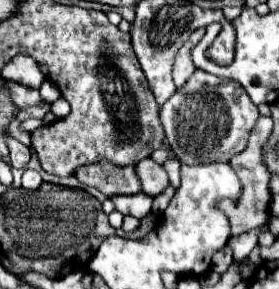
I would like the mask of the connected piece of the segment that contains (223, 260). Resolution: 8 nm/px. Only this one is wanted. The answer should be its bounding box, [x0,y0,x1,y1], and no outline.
[213,247,233,273]

